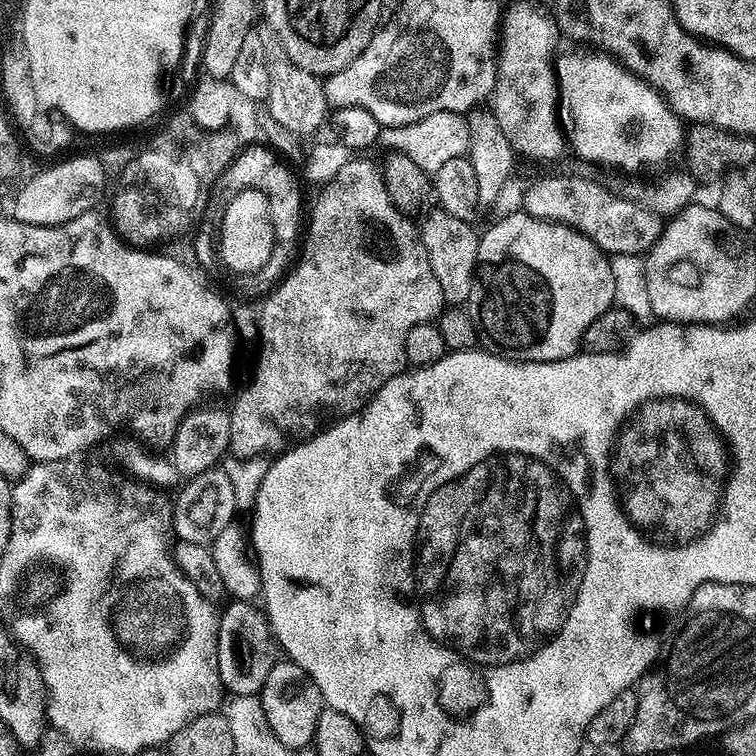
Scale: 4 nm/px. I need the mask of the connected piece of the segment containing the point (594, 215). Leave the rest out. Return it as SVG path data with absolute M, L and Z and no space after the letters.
M544 176L524 192L523 211L551 224L564 224L590 238L609 257L638 255L643 257L660 237L661 217L621 196L619 191L603 188L584 176Z

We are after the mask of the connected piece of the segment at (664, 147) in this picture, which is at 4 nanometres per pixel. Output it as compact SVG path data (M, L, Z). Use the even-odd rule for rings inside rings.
M572 52L569 56L560 54L556 57L558 104L570 129L571 151L573 148L586 160L618 168L640 168L643 164L660 164L667 156L672 156L675 152L677 155L686 139L686 128L680 117L664 101L664 97L654 91L646 81L639 80L620 61L613 60L607 54L592 55L596 56L579 56L578 53Z

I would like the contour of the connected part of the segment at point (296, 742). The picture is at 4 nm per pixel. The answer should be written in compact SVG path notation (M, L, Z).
M281 659L270 670L270 674L266 674L266 682L260 687L258 695L277 740L286 747L307 749L312 744L314 730L318 726L318 714L322 714L326 703L320 688L308 677L306 670L290 659Z

